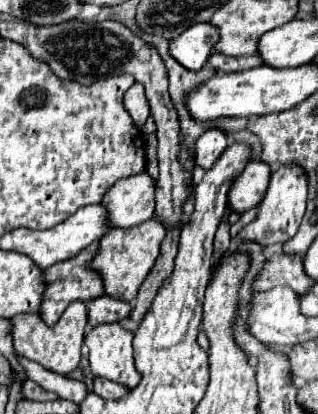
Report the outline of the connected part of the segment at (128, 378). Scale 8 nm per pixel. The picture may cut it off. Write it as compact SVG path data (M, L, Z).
M100 324L92 328L84 342L90 348L90 368L94 376L134 388L142 374L136 372L132 356L134 332L124 330L120 324Z

